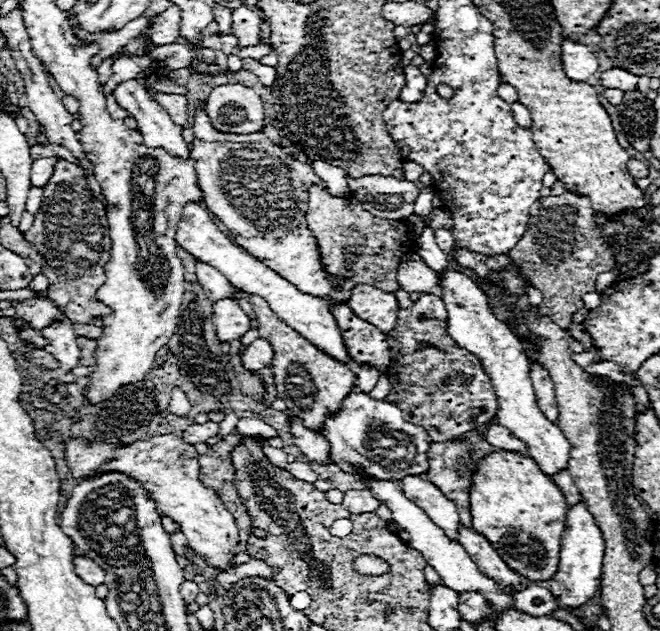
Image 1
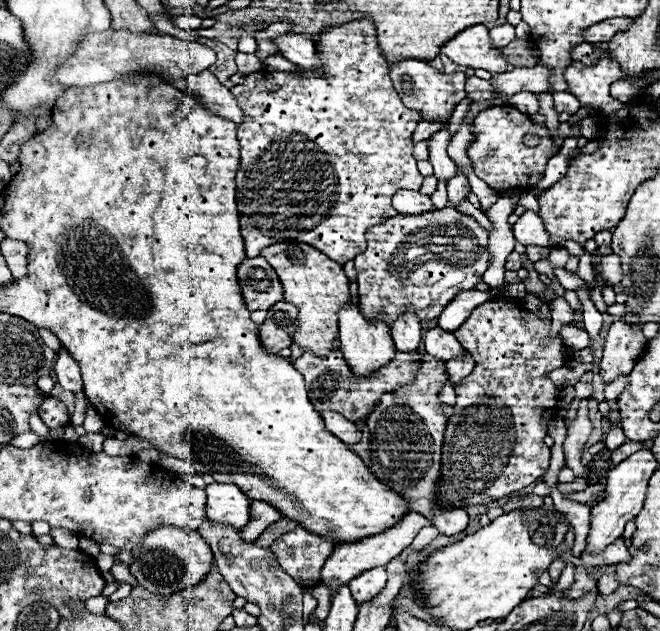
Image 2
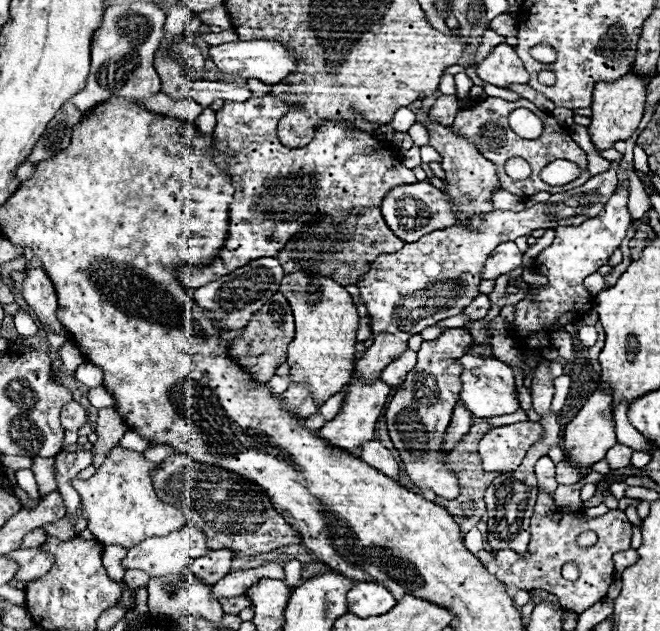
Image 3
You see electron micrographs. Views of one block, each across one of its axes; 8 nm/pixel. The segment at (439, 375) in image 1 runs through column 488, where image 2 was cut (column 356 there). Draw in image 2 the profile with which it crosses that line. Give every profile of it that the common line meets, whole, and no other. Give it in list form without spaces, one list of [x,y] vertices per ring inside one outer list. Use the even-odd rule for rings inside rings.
[[[332,350],[326,358],[316,358],[314,354],[304,352],[294,362],[294,368],[304,376],[306,388],[308,388],[308,398],[318,412],[326,412],[326,410],[328,412],[338,412],[338,414],[346,416],[348,420],[358,422],[358,420],[364,420],[374,410],[374,406],[378,406],[380,396],[384,392],[392,392],[394,388],[400,388],[402,384],[414,382],[414,376],[418,372],[418,360],[420,360],[418,352],[412,352],[412,354],[396,352],[394,360],[390,364],[386,364],[384,368],[378,368],[378,372],[374,372],[372,376],[356,378],[350,372],[342,352]]]

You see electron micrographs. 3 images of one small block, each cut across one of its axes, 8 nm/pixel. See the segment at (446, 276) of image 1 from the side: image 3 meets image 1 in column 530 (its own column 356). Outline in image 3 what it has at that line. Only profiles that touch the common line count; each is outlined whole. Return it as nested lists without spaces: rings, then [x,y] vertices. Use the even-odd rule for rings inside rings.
[[[376,380],[374,384],[360,384],[360,382],[350,384],[350,390],[348,390],[344,406],[342,406],[342,412],[322,428],[320,436],[324,440],[330,440],[330,444],[334,444],[334,448],[342,448],[344,452],[350,452],[352,456],[360,456],[362,454],[360,446],[366,440],[374,440],[376,422],[380,418],[380,412],[386,404],[388,394],[390,394],[390,386],[386,386],[380,380]]]

